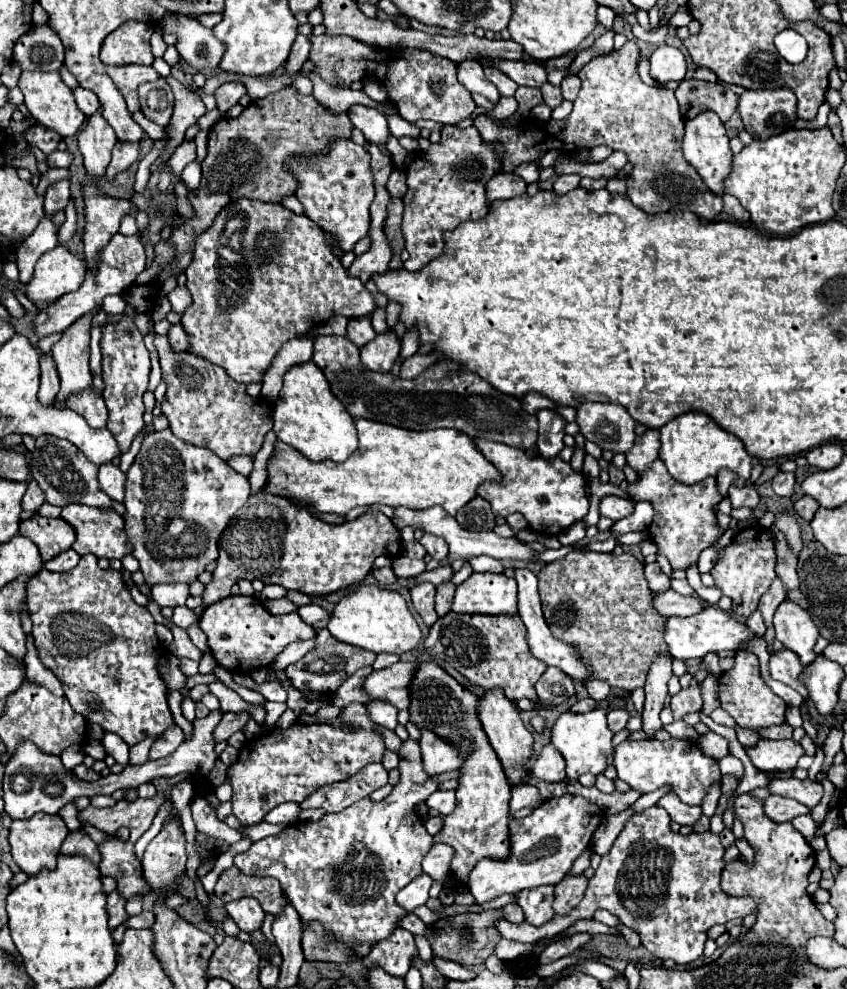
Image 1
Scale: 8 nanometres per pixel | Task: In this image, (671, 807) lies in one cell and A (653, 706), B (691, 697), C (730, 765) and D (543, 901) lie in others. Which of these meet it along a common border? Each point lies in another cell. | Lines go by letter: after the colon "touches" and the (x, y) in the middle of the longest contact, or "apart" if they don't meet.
A: apart
B: apart
C: apart
D: apart

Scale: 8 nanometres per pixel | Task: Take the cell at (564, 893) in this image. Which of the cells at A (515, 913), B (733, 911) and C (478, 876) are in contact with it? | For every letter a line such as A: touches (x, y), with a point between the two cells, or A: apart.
A: apart
B: touches (577, 903)
C: touches (561, 879)

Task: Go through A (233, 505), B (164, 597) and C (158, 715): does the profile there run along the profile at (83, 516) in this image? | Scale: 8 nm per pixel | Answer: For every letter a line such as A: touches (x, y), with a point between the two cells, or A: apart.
A: touches (126, 536)
B: apart
C: touches (91, 554)

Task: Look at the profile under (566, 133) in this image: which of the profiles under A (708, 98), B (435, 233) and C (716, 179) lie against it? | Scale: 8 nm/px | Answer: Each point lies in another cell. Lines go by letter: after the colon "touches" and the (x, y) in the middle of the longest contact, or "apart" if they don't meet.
A: touches (678, 105)
B: touches (490, 143)
C: touches (693, 165)

